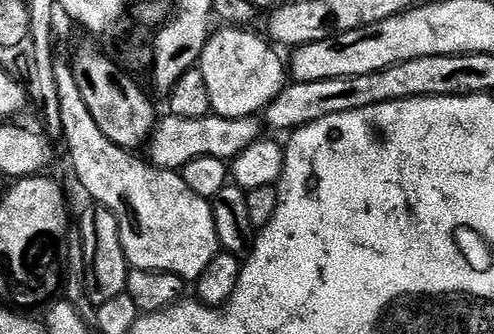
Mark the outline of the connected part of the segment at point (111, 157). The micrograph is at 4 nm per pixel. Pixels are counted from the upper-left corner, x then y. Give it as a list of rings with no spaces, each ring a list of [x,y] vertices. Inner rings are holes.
[[[57,64],[54,76],[58,84],[58,104],[62,116],[63,145],[68,145],[68,154],[72,157],[72,170],[80,181],[80,186],[93,198],[93,203],[106,207],[118,220],[118,232],[122,240],[124,254],[128,257],[129,267],[137,270],[155,271],[156,273],[173,274],[185,280],[195,280],[206,272],[206,264],[214,260],[221,249],[218,232],[215,231],[215,220],[212,215],[211,201],[198,192],[190,192],[183,173],[175,170],[163,170],[149,161],[135,158],[135,153],[124,150],[112,143],[94,124],[94,116],[90,116],[90,108],[86,108],[86,100],[82,100],[82,92],[78,92],[78,84],[72,75],[71,65]]]

